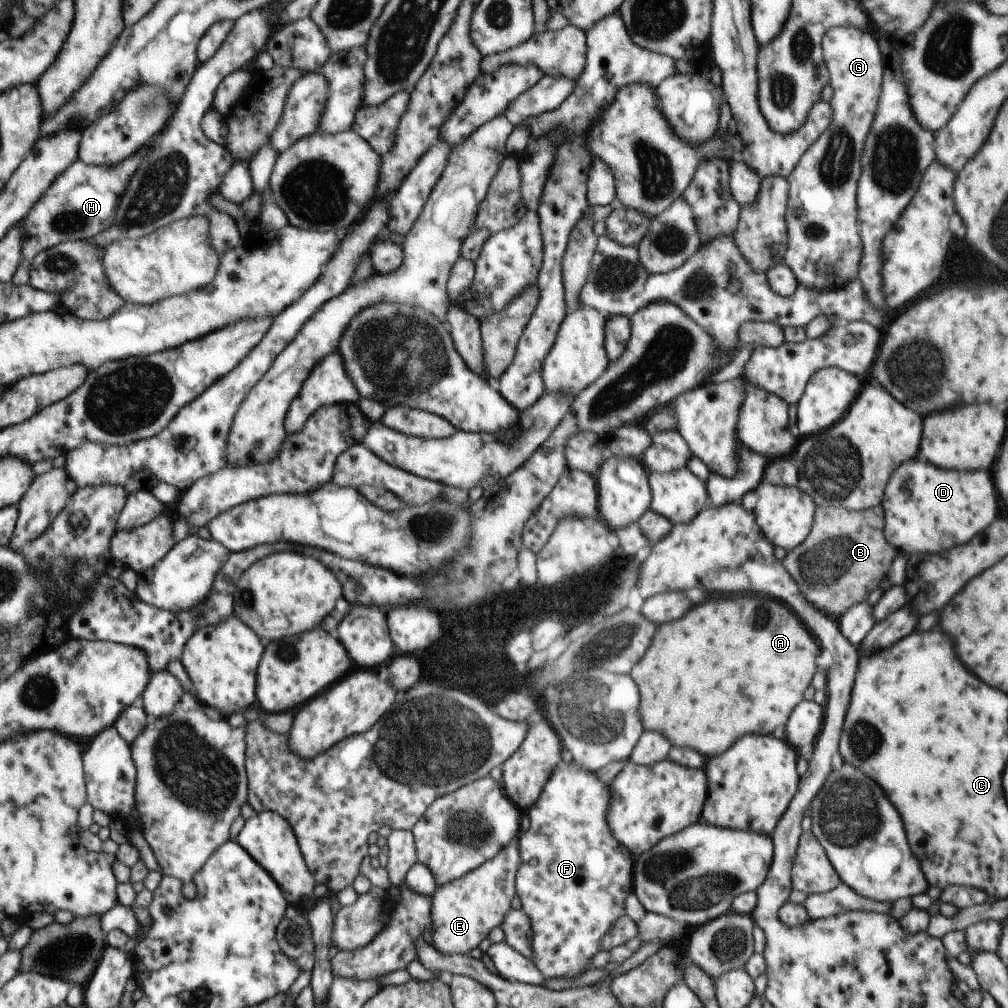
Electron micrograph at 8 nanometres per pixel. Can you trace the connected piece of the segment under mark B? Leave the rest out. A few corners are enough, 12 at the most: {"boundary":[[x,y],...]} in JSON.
{"boundary":[[880,506],[817,507],[782,564],[838,620],[900,554]]}

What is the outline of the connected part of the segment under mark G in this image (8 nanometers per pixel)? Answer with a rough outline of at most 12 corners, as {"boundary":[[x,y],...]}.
{"boundary":[[875,32],[822,40],[828,129],[792,173],[783,260],[858,279],[857,183],[884,77]]}

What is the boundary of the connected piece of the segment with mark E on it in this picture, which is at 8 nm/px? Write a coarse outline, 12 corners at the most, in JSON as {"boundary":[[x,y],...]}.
{"boundary":[[519,836],[431,896],[432,938],[469,955],[515,896]]}

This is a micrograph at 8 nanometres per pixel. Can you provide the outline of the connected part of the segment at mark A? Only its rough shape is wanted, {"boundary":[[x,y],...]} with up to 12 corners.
{"boundary":[[710,598],[629,673],[643,730],[772,735],[822,651],[788,606]]}

